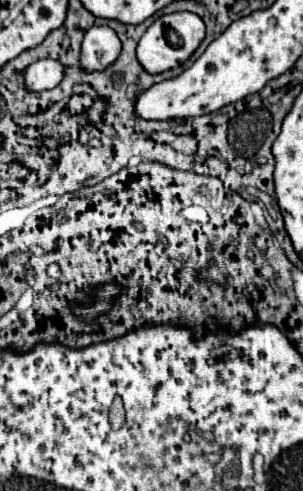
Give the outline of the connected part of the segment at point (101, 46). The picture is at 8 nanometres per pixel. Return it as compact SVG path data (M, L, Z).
M92 27L86 31L80 51L80 69L96 73L108 69L120 55L120 39L110 27Z

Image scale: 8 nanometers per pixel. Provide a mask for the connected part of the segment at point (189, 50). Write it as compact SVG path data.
M182 11L182 13L170 13L170 15L162 15L160 19L156 19L148 31L142 35L140 43L138 43L138 61L140 65L148 71L148 73L164 73L170 71L178 65L182 65L202 43L204 39L204 23L198 15Z

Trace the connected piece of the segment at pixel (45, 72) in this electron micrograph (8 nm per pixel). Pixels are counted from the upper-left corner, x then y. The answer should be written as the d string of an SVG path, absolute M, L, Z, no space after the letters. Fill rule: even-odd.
M40 59L26 69L26 87L28 91L54 89L62 83L62 77L64 77L64 69L60 61Z

